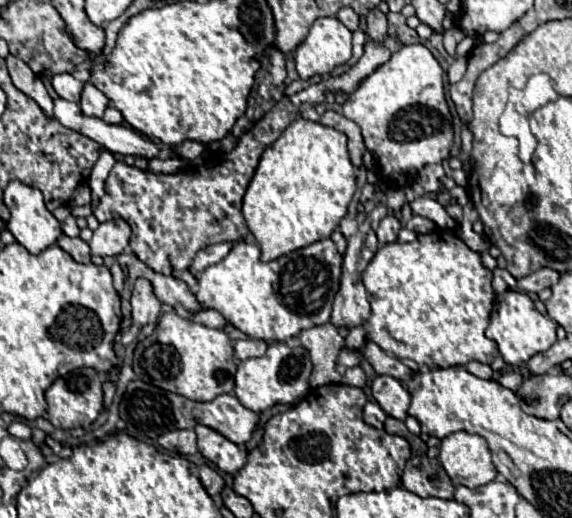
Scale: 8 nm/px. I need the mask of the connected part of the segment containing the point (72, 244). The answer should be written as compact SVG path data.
M62 236L58 240L58 246L62 250L66 250L76 262L80 264L90 264L90 246L82 240L82 238L68 238L68 236Z

